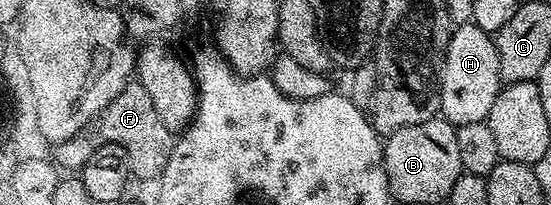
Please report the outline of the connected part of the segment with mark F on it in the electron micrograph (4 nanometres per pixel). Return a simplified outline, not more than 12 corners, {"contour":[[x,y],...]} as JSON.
{"contour":[[137,80],[91,128],[56,143],[80,172],[104,142],[127,152],[134,179],[157,180],[174,135]]}

